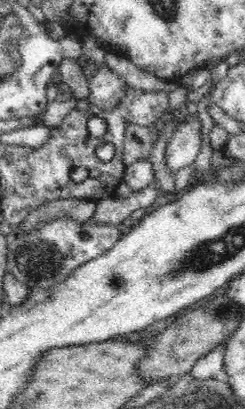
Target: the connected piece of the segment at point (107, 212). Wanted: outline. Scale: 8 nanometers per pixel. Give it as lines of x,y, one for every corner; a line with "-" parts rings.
152,183
138,193
123,198
115,195
97,200
92,222
102,225
126,225
134,220
142,211
156,201
158,184

